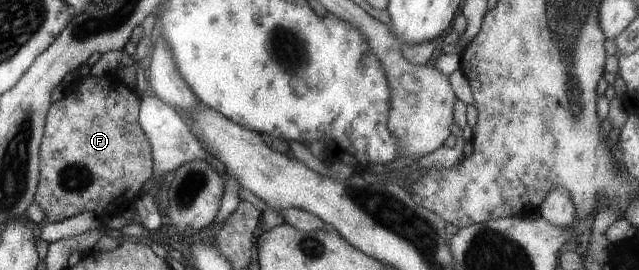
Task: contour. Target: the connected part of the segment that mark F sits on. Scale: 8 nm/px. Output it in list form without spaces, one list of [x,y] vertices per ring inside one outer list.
[[[115,73],[102,74],[102,76],[87,75],[80,77],[80,82],[76,84],[74,90],[70,90],[68,94],[57,95],[52,99],[50,108],[48,108],[44,118],[44,132],[42,140],[40,140],[40,146],[38,146],[39,176],[33,198],[33,204],[38,204],[40,210],[44,212],[47,223],[60,222],[85,211],[94,213],[98,218],[113,217],[134,206],[135,200],[142,195],[142,186],[152,176],[152,166],[154,164],[148,138],[146,138],[146,134],[142,132],[142,128],[138,125],[140,102],[140,97],[134,89],[125,85]]]

